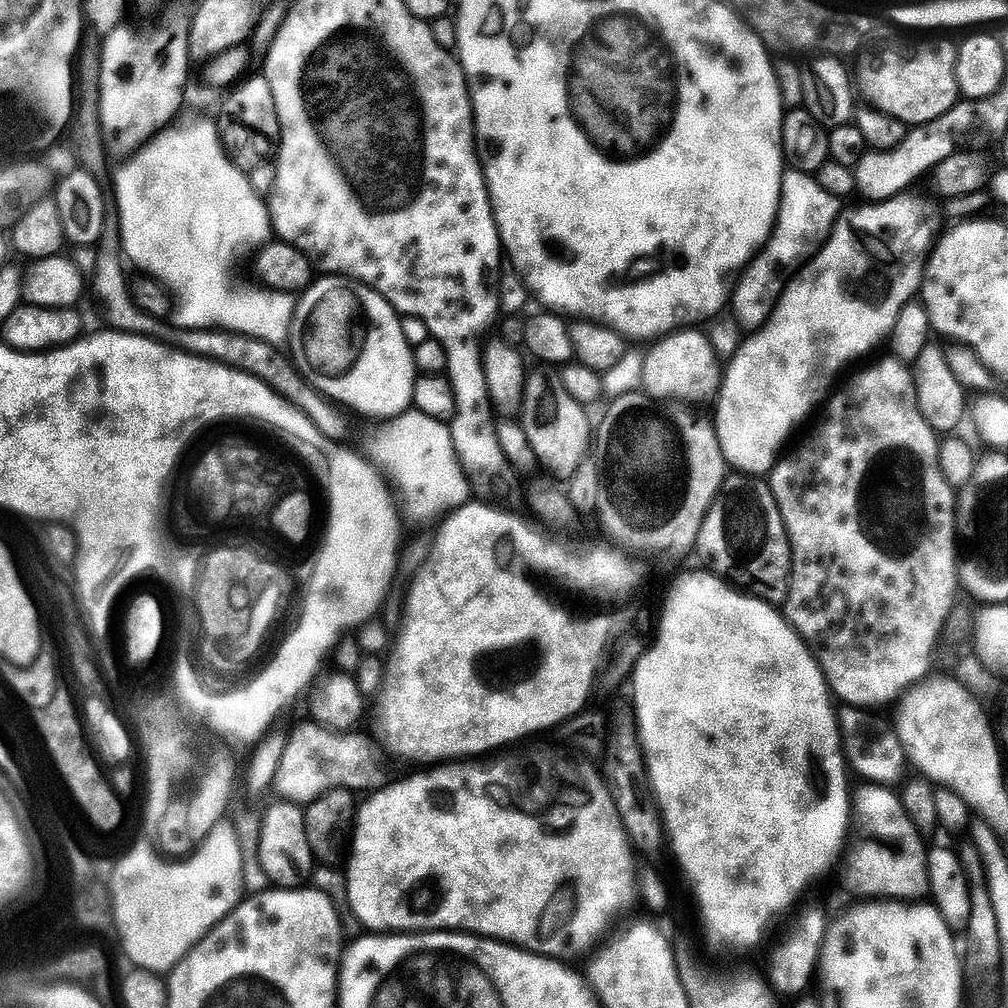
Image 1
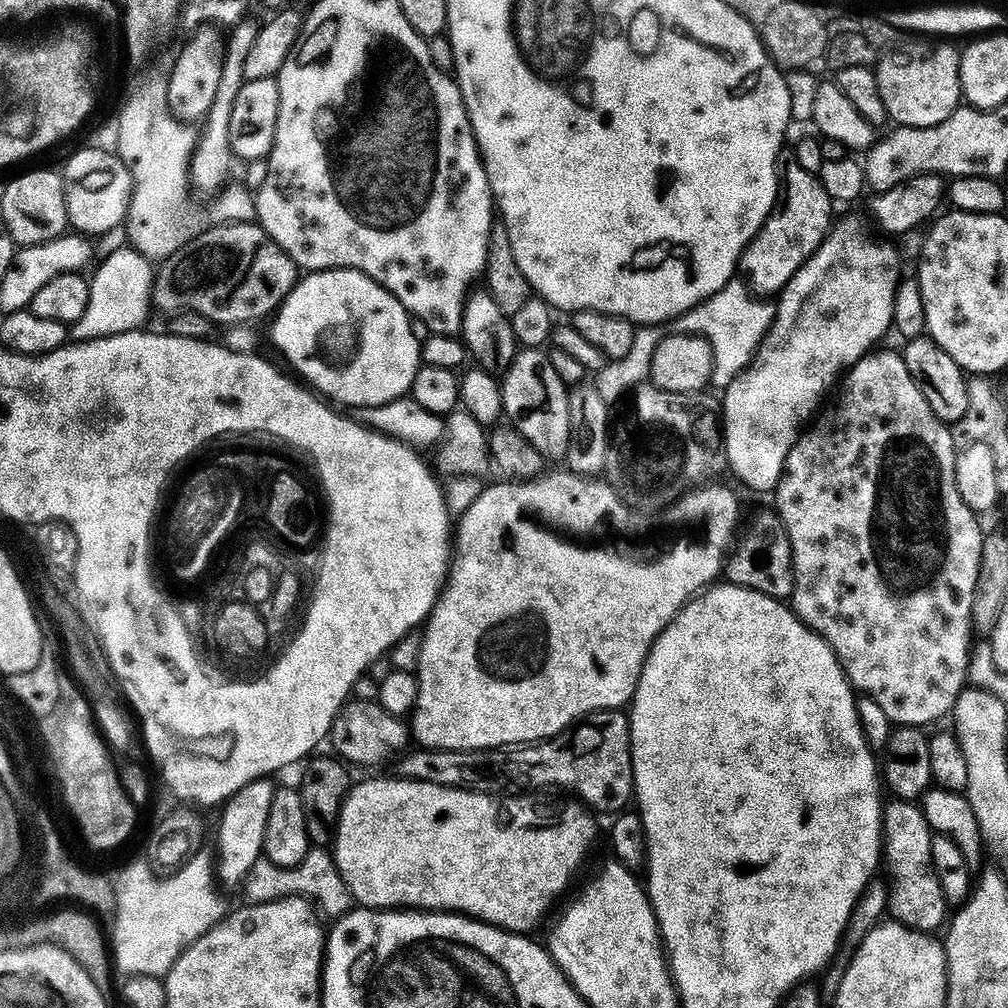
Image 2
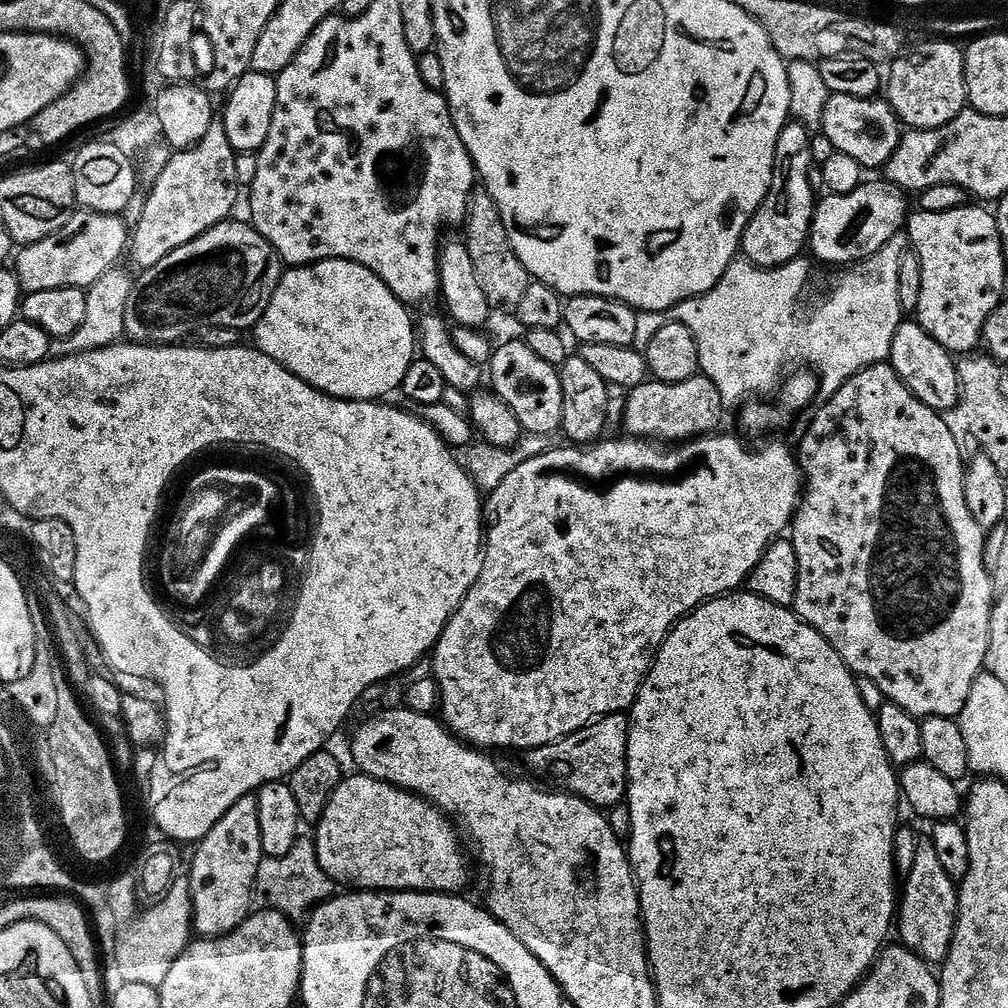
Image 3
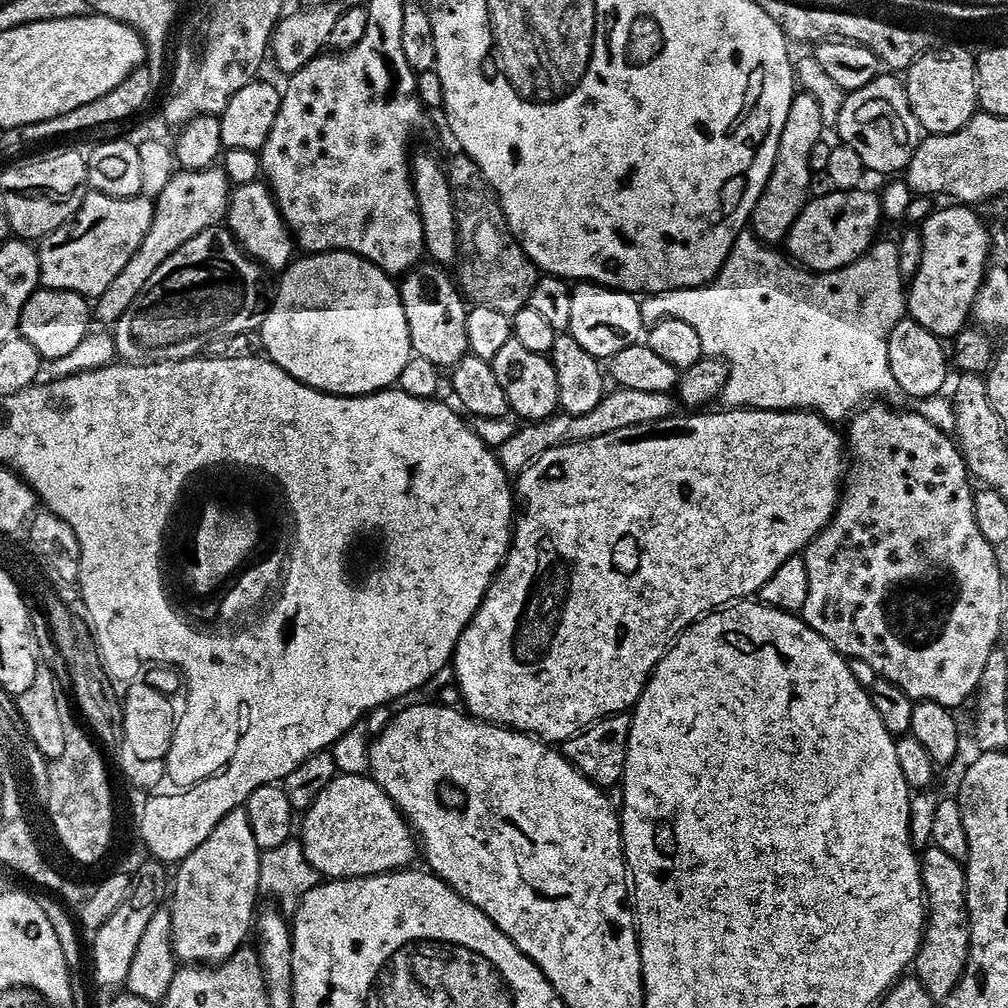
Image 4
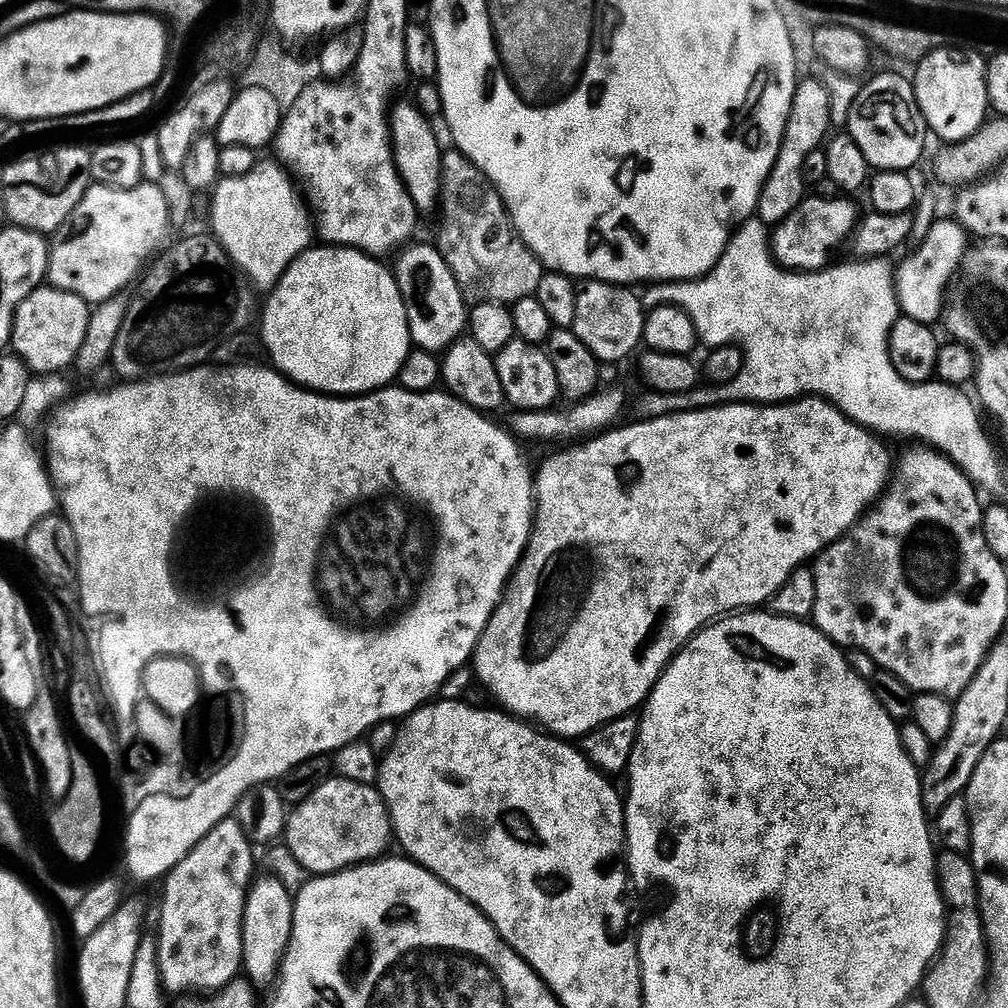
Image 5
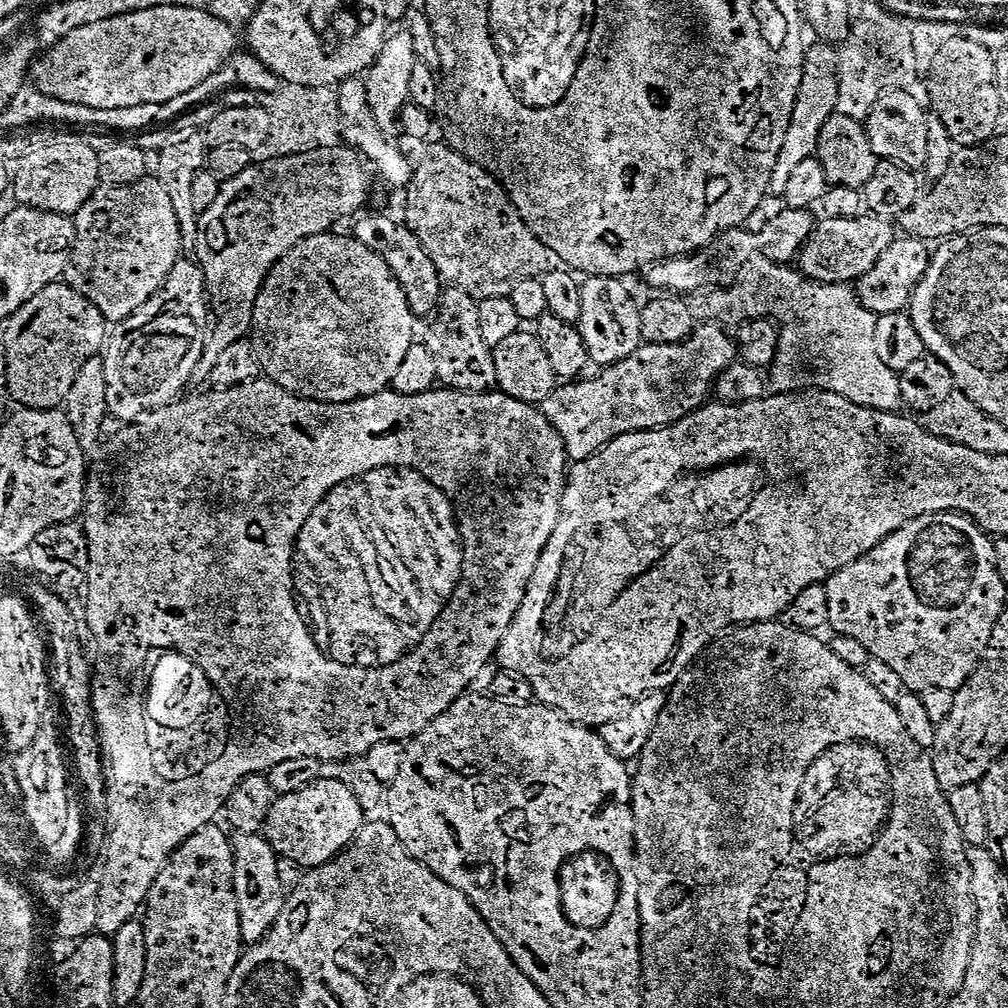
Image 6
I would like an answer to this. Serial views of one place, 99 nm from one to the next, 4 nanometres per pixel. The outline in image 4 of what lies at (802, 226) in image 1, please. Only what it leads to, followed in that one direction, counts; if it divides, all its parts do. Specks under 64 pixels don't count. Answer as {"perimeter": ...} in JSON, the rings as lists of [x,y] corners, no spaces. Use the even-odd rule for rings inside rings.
{"perimeter":[[[801,91],[790,106],[786,126],[782,126],[782,138],[778,142],[778,158],[770,174],[770,182],[752,212],[751,231],[763,244],[780,246],[785,243],[802,210],[808,205],[812,190],[813,173],[810,170],[810,154],[819,140],[825,139],[826,129],[822,122],[822,106],[810,93]]]}

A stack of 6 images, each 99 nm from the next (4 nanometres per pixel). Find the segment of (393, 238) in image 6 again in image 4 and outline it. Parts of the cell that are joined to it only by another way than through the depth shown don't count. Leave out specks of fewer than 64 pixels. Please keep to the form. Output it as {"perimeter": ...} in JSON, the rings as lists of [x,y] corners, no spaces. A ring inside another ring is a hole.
{"perimeter":[[[422,262],[401,279],[398,287],[415,355],[426,358],[426,362],[434,362],[434,366],[441,370],[451,370],[458,362],[462,362],[464,356],[469,355],[469,338],[466,335],[469,311],[457,283],[445,272],[434,262]]]}

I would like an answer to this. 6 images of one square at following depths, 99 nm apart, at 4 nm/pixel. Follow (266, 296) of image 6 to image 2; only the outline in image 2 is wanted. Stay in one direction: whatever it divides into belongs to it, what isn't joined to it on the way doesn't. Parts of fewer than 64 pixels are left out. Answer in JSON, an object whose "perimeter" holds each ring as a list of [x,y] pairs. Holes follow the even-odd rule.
{"perimeter":[[[349,268],[348,280],[358,280],[358,288],[370,288],[366,348],[300,348],[300,292],[297,289],[284,299],[271,321],[272,340],[277,350],[309,380],[307,383],[321,397],[337,400],[332,401],[337,405],[349,404],[352,410],[381,407],[411,393],[414,378],[422,367],[422,344],[419,339],[416,341],[413,317],[394,294],[366,274]]]}

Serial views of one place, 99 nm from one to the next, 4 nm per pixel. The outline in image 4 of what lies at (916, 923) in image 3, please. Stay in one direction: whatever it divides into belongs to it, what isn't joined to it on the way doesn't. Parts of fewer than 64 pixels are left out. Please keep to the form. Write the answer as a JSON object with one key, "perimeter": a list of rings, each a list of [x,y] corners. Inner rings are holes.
{"perimeter":[[[932,846],[923,853],[924,894],[928,902],[928,922],[923,947],[916,956],[915,979],[928,991],[933,1000],[947,1002],[956,992],[956,987],[968,969],[968,954],[972,951],[972,926],[968,919],[968,874],[961,861],[950,858],[942,849]]]}

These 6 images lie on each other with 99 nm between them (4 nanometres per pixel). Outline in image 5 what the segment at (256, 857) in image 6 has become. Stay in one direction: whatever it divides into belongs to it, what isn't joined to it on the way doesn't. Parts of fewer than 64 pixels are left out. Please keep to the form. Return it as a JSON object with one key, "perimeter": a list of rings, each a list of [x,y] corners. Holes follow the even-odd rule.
{"perimeter":[[[257,875],[248,889],[244,921],[242,922],[242,950],[244,962],[242,972],[253,985],[271,985],[277,979],[280,965],[292,937],[294,926],[294,896],[274,875]]]}

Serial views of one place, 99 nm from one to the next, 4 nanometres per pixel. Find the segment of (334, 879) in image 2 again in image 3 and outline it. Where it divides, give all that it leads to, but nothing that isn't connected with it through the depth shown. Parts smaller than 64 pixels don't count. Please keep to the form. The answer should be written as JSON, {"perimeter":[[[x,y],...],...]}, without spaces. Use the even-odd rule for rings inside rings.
{"perimeter":[[[304,834],[296,840],[296,847],[289,855],[267,856],[259,864],[258,874],[255,875],[254,890],[251,892],[252,912],[280,912],[288,920],[298,924],[317,905],[331,900],[337,890],[336,882],[322,870],[318,862],[315,839]]]}

